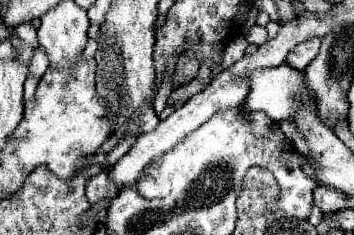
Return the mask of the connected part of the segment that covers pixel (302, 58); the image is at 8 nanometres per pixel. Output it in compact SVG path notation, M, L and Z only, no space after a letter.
M314 37L314 39L308 39L308 41L300 43L298 47L294 47L294 51L290 51L290 55L286 57L286 63L288 63L292 69L304 71L306 65L318 55L320 43L322 43L320 37Z

